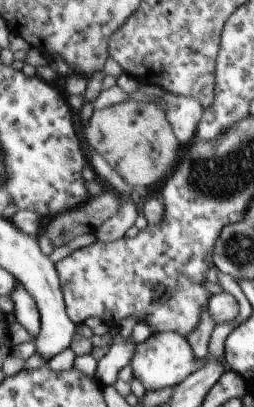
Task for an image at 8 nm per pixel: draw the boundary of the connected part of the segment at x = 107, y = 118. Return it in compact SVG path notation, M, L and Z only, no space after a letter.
M125 100L101 109L93 109L84 126L84 135L111 170L129 186L157 188L168 177L179 156L180 144L165 118L153 103Z

